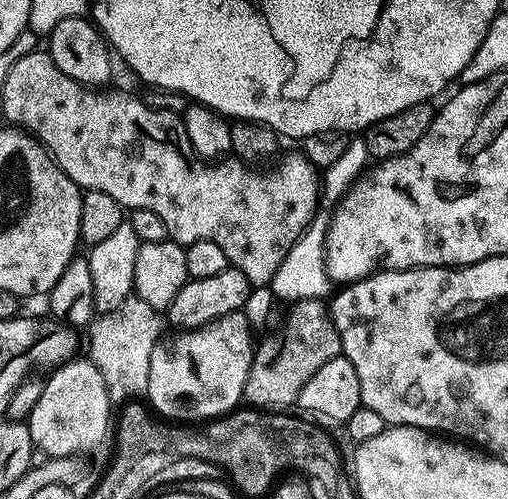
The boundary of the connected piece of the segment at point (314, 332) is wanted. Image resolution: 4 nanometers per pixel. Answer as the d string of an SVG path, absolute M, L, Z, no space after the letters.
M308 298L297 300L291 307L278 341L282 345L259 344L248 371L246 386L242 392L245 404L263 411L286 411L297 402L304 383L328 363L328 359L342 356L340 335L325 300Z

